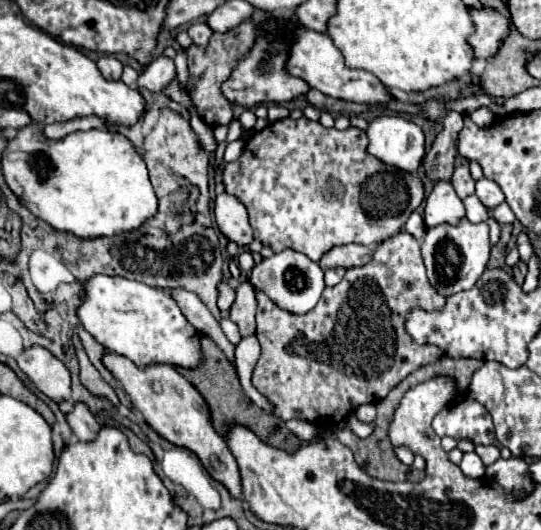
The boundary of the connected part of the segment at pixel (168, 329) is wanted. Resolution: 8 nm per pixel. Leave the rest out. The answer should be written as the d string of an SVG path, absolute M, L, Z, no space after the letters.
M97 274L87 282L85 292L87 300L79 306L79 320L109 352L133 360L139 368L153 364L199 368L203 362L203 350L199 344L201 332L187 324L187 318L179 312L179 304L175 304L163 288L151 288L123 276Z

